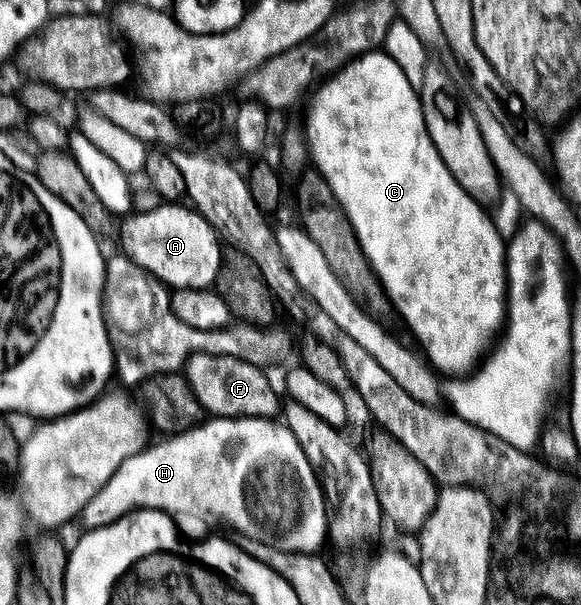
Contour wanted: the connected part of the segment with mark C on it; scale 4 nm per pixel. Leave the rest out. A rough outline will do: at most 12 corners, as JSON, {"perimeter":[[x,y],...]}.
{"perimeter":[[388,53],[307,147],[404,326],[465,377],[507,323],[507,243]]}

